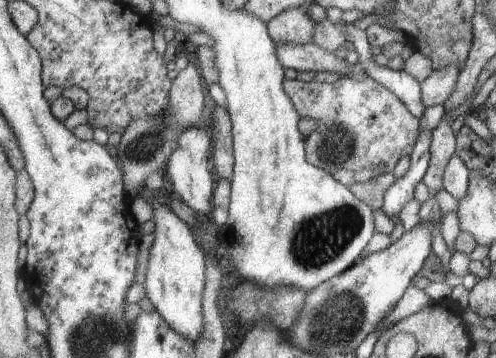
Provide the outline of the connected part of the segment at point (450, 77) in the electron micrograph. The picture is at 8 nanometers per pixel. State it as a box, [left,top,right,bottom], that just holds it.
[421,64,463,108]

